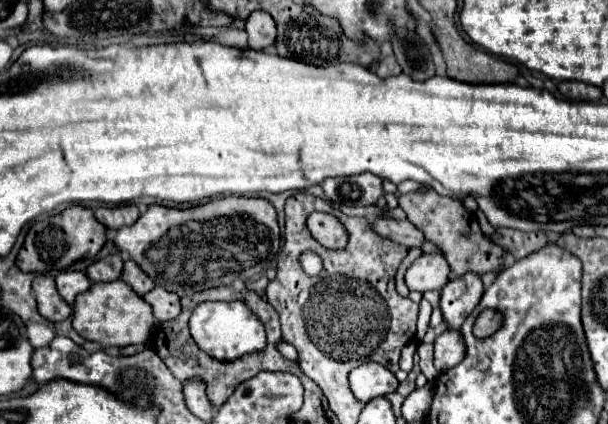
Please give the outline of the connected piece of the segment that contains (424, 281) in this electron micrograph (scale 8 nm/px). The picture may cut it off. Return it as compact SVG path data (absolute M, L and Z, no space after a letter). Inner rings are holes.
M429 253L415 259L415 263L405 273L405 285L409 291L441 291L449 281L451 269L441 253Z

